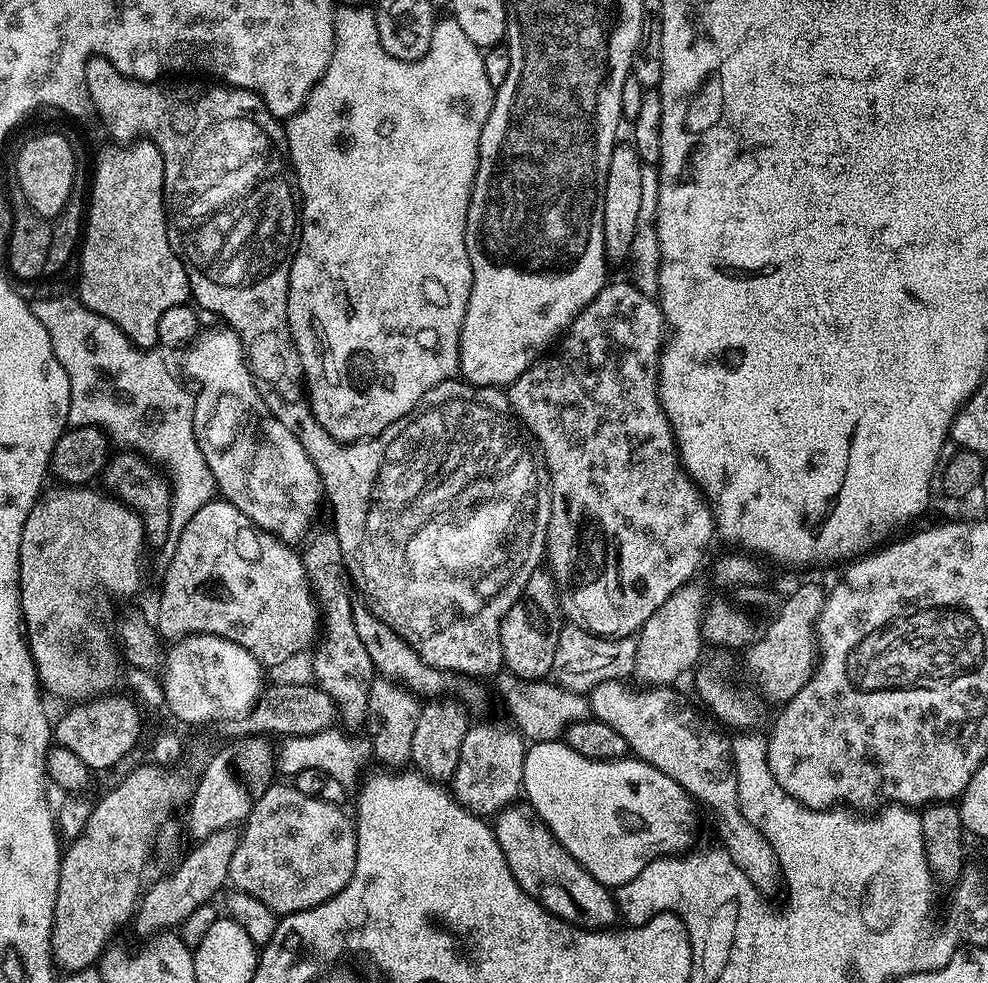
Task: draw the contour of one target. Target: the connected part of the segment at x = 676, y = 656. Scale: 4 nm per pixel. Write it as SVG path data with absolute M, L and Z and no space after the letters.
M689 582L674 590L650 618L641 626L635 637L636 658L634 661L634 676L637 681L648 686L672 686L683 672L697 667L700 656L702 637L700 631L704 622L706 599L704 588L697 582Z

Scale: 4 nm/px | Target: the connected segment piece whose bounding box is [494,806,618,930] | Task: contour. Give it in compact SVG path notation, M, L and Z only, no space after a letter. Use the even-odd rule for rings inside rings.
M509 806L494 820L498 846L510 866L510 874L534 902L538 902L551 916L556 916L575 928L608 930L618 920L616 897L605 885L598 883L584 867L554 838L531 807Z

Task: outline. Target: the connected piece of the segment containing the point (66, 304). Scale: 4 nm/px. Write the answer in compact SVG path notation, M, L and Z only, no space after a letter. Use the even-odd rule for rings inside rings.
M52 296L49 300L31 301L32 313L50 334L50 342L54 346L54 354L58 362L66 370L70 378L70 414L68 420L76 420L72 427L86 426L84 420L96 420L95 428L102 428L108 433L113 445L124 450L141 452L144 456L162 466L170 477L172 485L172 513L170 514L169 537L175 538L186 530L186 522L198 514L202 506L214 496L214 481L210 466L206 466L204 457L200 455L200 447L194 434L194 426L188 428L184 424L184 416L168 416L168 376L164 376L164 368L160 368L160 360L150 356L143 348L136 348L102 314L94 314L79 299L68 296Z

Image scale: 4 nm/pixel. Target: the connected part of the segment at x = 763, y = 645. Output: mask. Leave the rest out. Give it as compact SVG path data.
M816 584L798 585L789 594L788 600L786 596L781 603L763 638L747 649L746 656L756 675L755 683L769 701L790 701L798 690L802 690L802 686L806 686L806 682L810 682L818 663L816 623L822 614L825 597L825 589L820 589Z

